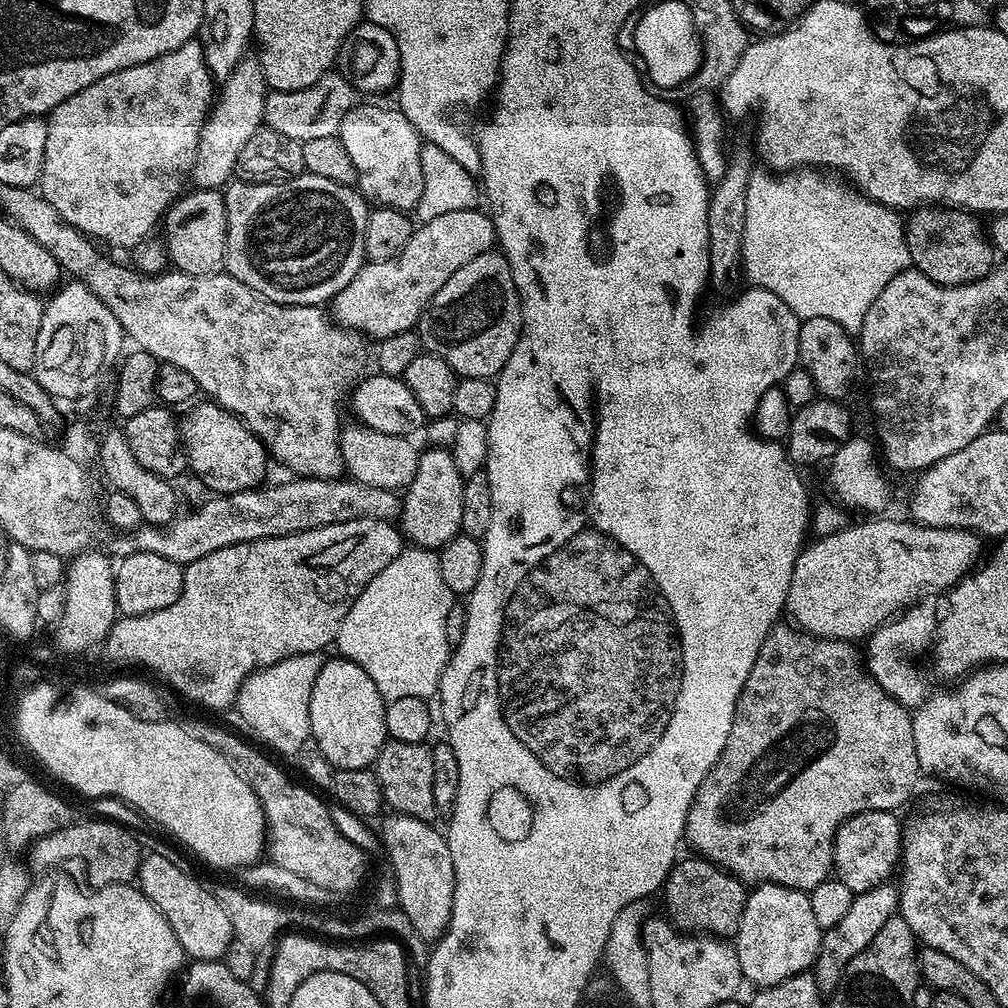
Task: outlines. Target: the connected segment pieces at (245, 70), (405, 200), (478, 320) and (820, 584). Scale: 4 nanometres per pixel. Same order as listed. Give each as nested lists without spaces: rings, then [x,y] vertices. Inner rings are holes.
[[[244,55],[238,66],[234,66],[228,79],[223,81],[222,88],[224,90],[221,94],[219,91],[218,99],[210,110],[203,131],[200,132],[196,161],[190,177],[191,183],[197,189],[223,189],[233,179],[242,146],[246,146],[246,142],[250,142],[250,138],[254,138],[256,131],[265,123],[264,107],[270,89],[262,74],[259,55]]]
[[[358,104],[344,116],[339,138],[350,155],[356,172],[356,186],[371,205],[413,211],[422,194],[420,136],[397,107]]]
[[[496,250],[483,252],[482,254],[478,254],[478,258],[470,258],[470,262],[466,262],[466,266],[462,266],[462,270],[454,270],[454,274],[450,274],[446,286],[442,286],[442,290],[438,290],[438,294],[434,294],[434,298],[428,303],[428,307],[425,308],[422,315],[420,315],[418,335],[423,351],[433,352],[438,358],[445,360],[456,371],[457,377],[495,378],[499,376],[520,337],[520,296],[516,292],[516,287],[510,274],[510,266],[504,255]]]
[[[864,518],[861,524],[849,523],[828,536],[813,539],[813,544],[811,541],[800,551],[800,557],[794,562],[794,574],[790,574],[790,590],[788,591],[788,603],[786,605],[787,615],[792,615],[790,617],[791,623],[800,631],[809,632],[812,636],[830,638],[831,640],[863,641],[871,636],[880,625],[888,623],[897,614],[911,608],[921,598],[927,597],[929,594],[939,594],[952,588],[962,577],[969,575],[981,563],[980,543],[982,543],[982,540],[977,533],[968,532],[964,528],[931,528],[925,524],[917,524],[908,518],[903,518],[904,520],[880,519],[884,518]]]

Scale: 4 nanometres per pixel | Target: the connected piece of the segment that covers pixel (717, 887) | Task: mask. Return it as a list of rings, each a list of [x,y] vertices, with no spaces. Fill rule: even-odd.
[[[692,854],[689,857],[689,860],[677,859],[664,879],[662,897],[664,896],[664,904],[668,907],[667,919],[689,934],[707,934],[717,938],[735,937],[748,896],[736,896],[729,872],[703,860],[701,856]]]

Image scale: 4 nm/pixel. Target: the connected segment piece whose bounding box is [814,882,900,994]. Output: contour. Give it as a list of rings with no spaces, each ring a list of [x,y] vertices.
[[[885,882],[865,892],[855,893],[850,902],[850,910],[836,925],[823,929],[820,937],[820,949],[814,965],[814,975],[821,994],[831,994],[839,984],[843,971],[850,965],[856,954],[861,954],[870,945],[878,930],[882,929],[886,920],[897,915],[900,906],[900,894],[897,885]]]

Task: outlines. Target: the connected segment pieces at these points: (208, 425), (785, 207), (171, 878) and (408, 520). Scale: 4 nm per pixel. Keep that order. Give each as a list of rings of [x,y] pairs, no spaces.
[[[211,402],[203,403],[197,403],[191,409],[193,412],[178,424],[187,467],[188,464],[192,467],[193,474],[212,494],[247,492],[261,487],[265,483],[264,475],[268,472],[268,464],[270,465],[270,453],[264,443],[225,408]]]
[[[820,170],[783,174],[759,171],[751,173],[746,186],[745,229],[739,262],[742,276],[752,283],[749,285],[753,289],[782,298],[799,321],[830,318],[830,322],[838,322],[847,332],[860,333],[866,310],[874,306],[874,298],[882,294],[894,274],[905,272],[912,263],[901,213],[868,199],[843,179]]]
[[[152,852],[143,857],[138,873],[140,891],[158,906],[162,918],[170,922],[174,934],[178,934],[179,951],[185,957],[197,960],[223,961],[226,950],[233,940],[230,918],[226,918],[226,910],[214,898],[207,887],[204,889],[188,872],[183,872],[174,861],[160,852]]]
[[[435,446],[425,449],[420,452],[416,476],[403,493],[398,527],[409,545],[439,550],[446,542],[461,535],[462,490],[466,477],[458,470],[449,449]]]

